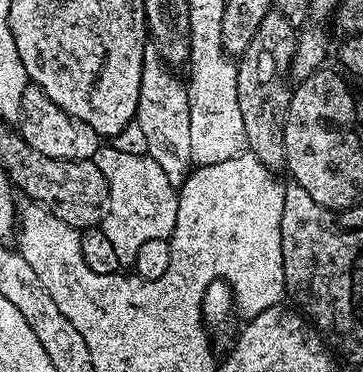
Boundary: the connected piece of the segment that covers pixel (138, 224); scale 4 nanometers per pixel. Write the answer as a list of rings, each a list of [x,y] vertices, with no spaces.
[[[101,144],[91,161],[98,168],[98,172],[106,176],[110,192],[102,229],[114,247],[121,267],[131,268],[134,256],[138,256],[138,248],[142,248],[146,240],[171,238],[174,224],[178,220],[179,196],[177,187],[172,186],[170,180],[166,180],[166,172],[162,172],[162,167],[154,164],[154,160],[147,153],[135,154],[132,150],[119,150],[112,145],[116,144]]]

